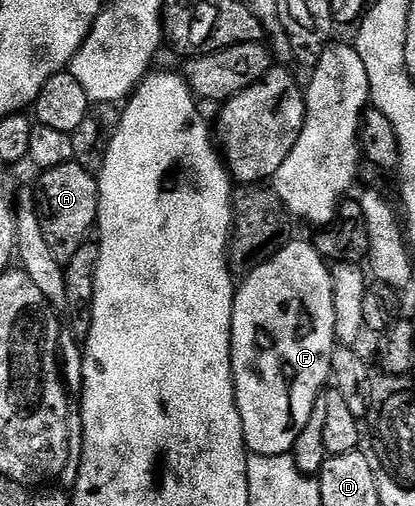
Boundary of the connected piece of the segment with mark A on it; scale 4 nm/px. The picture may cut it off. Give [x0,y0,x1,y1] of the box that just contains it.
[36,160,98,267]

